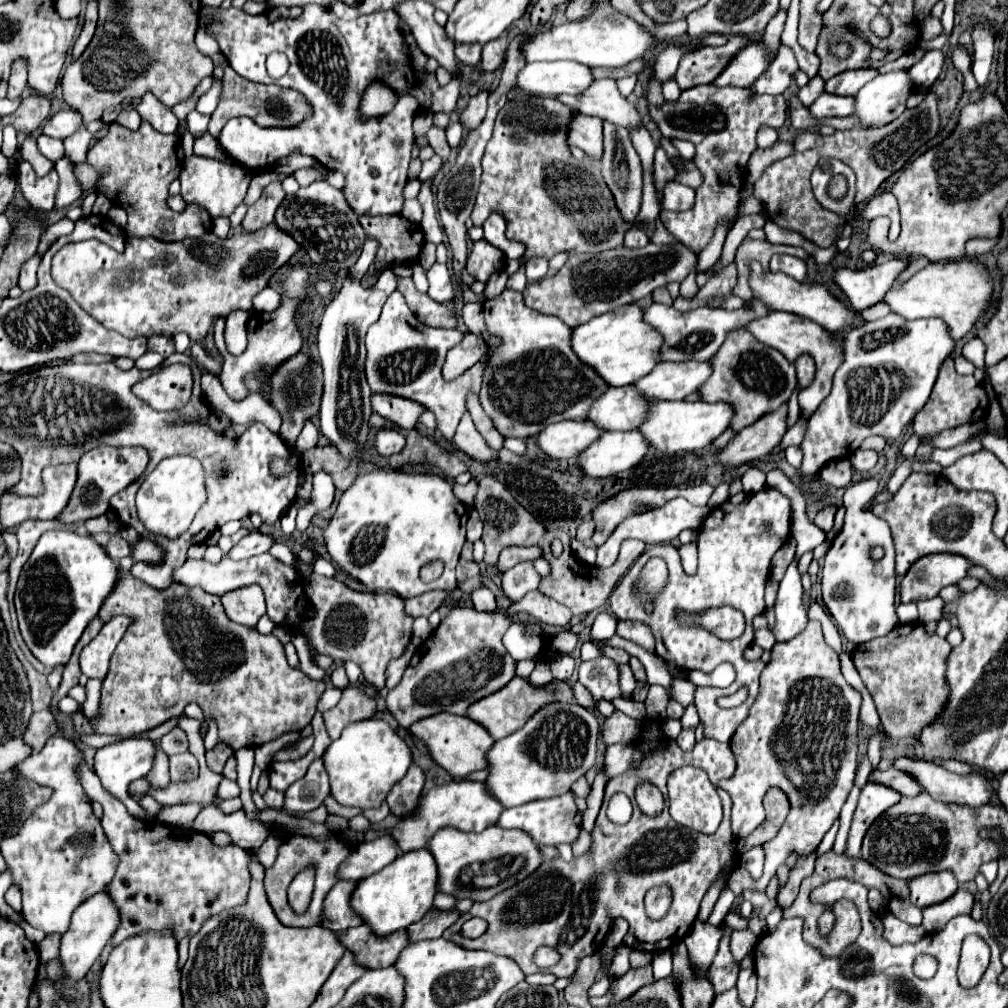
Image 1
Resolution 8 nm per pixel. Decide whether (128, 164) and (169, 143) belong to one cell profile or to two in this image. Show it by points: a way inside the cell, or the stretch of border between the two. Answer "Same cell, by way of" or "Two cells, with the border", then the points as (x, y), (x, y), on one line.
Same cell, by way of (150, 160)

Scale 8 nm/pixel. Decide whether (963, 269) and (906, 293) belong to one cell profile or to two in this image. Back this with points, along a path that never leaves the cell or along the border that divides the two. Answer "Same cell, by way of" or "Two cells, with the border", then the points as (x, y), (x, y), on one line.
Same cell, by way of (936, 289)

